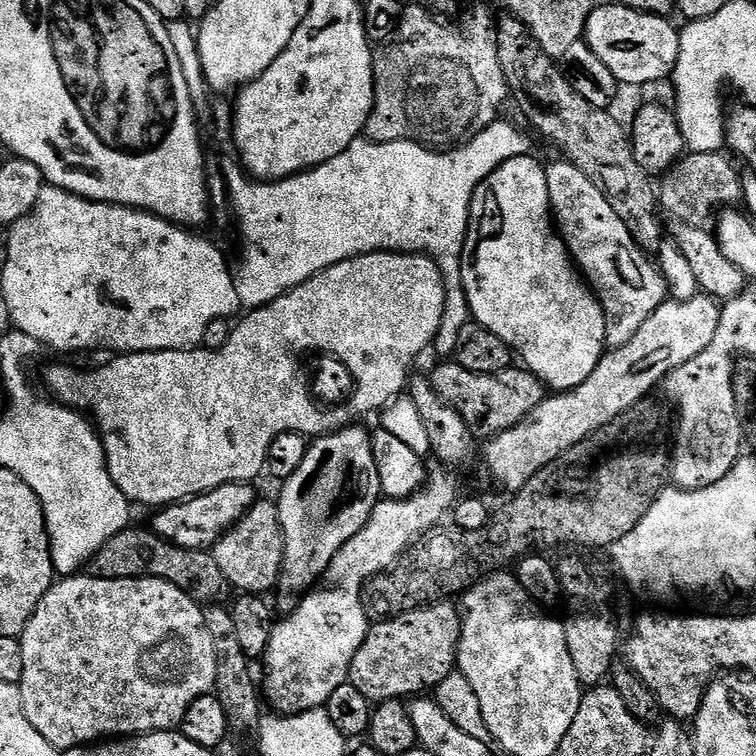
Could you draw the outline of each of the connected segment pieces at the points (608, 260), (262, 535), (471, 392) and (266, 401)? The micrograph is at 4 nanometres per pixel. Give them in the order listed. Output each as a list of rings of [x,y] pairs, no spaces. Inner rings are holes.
[[[563,158],[557,161],[557,164],[549,163],[544,169],[552,219],[577,269],[582,273],[588,287],[592,289],[596,301],[602,306],[602,314],[606,318],[605,345],[609,349],[617,348],[630,342],[630,338],[638,334],[638,326],[642,326],[642,322],[646,322],[646,318],[650,318],[650,314],[654,314],[654,310],[658,310],[658,306],[662,306],[665,300],[669,299],[668,283],[660,272],[659,263],[636,245],[630,230],[626,230],[626,222],[622,222],[618,214],[614,214],[614,206],[610,206],[602,190],[598,190],[598,186],[594,186],[594,182],[586,178],[582,170],[578,170],[578,166],[568,163]]]
[[[264,498],[257,499],[247,513],[230,528],[211,549],[218,562],[218,570],[228,579],[229,585],[240,594],[268,594],[280,583],[280,571],[284,569],[284,531],[280,525],[280,510]]]
[[[440,362],[430,379],[436,386],[436,391],[450,404],[466,407],[466,419],[469,428],[477,437],[491,438],[499,432],[518,426],[546,398],[546,389],[534,373],[527,370],[509,370],[498,376],[483,376],[466,370],[455,362]]]
[[[371,252],[365,256],[355,256],[346,262],[338,262],[322,270],[314,278],[302,282],[282,298],[274,298],[274,302],[251,309],[247,313],[249,316],[240,325],[237,323],[233,327],[226,346],[222,346],[220,352],[212,352],[203,346],[183,352],[130,352],[117,355],[109,359],[112,360],[109,364],[102,365],[100,369],[92,368],[89,372],[79,372],[78,369],[71,368],[68,364],[56,364],[45,374],[44,380],[48,383],[49,390],[47,391],[59,403],[87,414],[94,421],[96,431],[100,433],[104,441],[108,473],[114,478],[118,490],[122,490],[124,497],[133,505],[149,504],[152,510],[159,510],[167,508],[169,504],[179,504],[192,496],[206,494],[223,484],[255,481],[255,476],[263,470],[264,463],[268,460],[268,451],[271,450],[272,443],[283,432],[301,432],[302,435],[308,436],[307,438],[327,436],[329,432],[336,432],[339,428],[355,425],[359,421],[356,420],[359,416],[364,416],[367,412],[377,411],[376,413],[379,413],[381,409],[391,404],[407,389],[414,372],[412,363],[435,341],[438,330],[442,326],[447,293],[444,288],[444,275],[440,272],[440,267],[429,256],[424,256],[420,252]],[[296,352],[316,352],[315,354],[333,356],[335,360],[341,360],[346,370],[350,370],[352,375],[354,391],[350,402],[343,406],[321,407],[310,391],[306,376],[304,380],[304,372],[300,369],[299,362],[296,361]]]

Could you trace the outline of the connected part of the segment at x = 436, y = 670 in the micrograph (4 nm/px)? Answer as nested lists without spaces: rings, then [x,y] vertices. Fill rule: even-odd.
[[[455,603],[430,604],[393,620],[373,623],[348,671],[348,679],[373,702],[416,698],[434,690],[457,667],[462,612]]]

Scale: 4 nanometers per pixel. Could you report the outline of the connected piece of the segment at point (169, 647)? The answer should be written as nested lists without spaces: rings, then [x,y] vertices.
[[[77,574],[57,579],[42,598],[42,602],[38,602],[30,622],[18,639],[22,646],[22,682],[18,686],[22,694],[22,710],[30,726],[34,726],[34,730],[38,730],[38,734],[42,734],[42,738],[46,738],[46,742],[50,742],[50,746],[58,750],[92,746],[109,738],[131,738],[146,736],[150,732],[171,732],[179,729],[186,710],[190,710],[190,704],[209,695],[216,686],[214,641],[206,630],[204,608],[197,601],[191,600],[185,592],[178,590],[176,584],[158,578],[95,580],[87,574]]]

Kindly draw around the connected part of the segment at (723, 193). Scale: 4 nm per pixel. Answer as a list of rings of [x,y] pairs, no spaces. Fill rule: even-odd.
[[[705,150],[680,158],[661,181],[658,190],[661,209],[679,223],[703,228],[709,225],[708,220],[715,217],[719,208],[739,203],[742,198],[741,173],[734,168],[734,162],[724,156]]]

